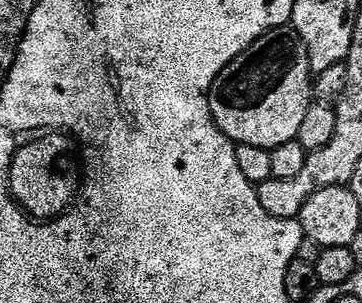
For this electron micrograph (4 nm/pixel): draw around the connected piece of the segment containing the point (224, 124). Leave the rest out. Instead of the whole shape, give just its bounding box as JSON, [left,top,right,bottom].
[208,29,314,151]

